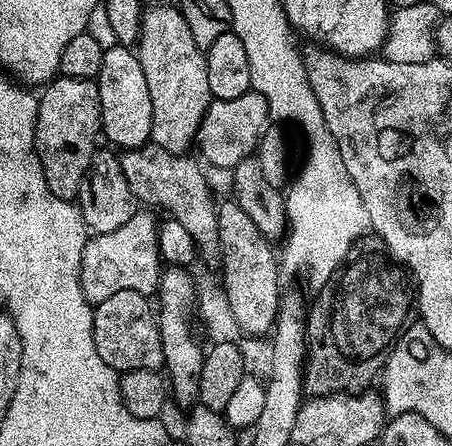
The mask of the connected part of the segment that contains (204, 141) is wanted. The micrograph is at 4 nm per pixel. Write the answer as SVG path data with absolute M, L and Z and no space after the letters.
M249 90L242 94L241 97L229 99L212 100L206 115L203 118L202 125L199 127L197 136L197 147L200 147L204 159L211 165L219 169L234 170L234 167L241 161L254 154L259 146L263 135L270 128L271 114L268 109L268 102L265 101L263 94Z

